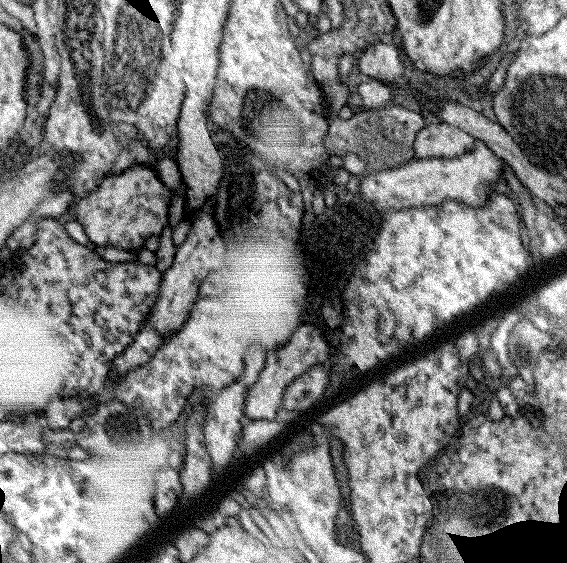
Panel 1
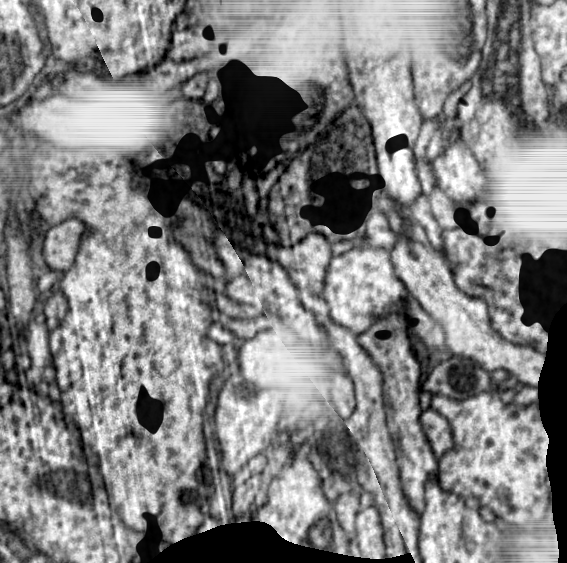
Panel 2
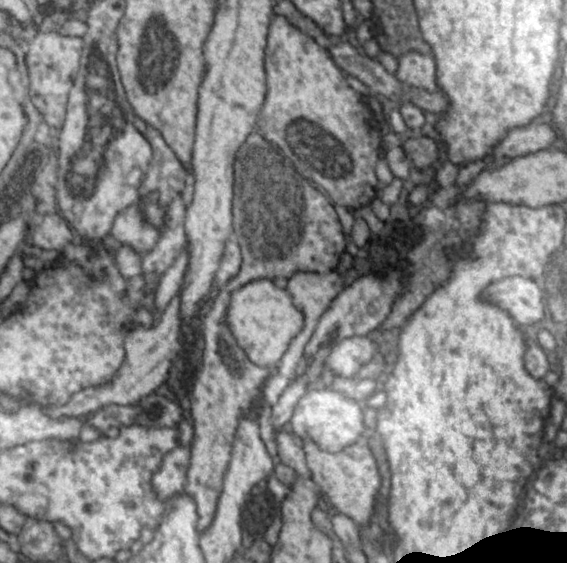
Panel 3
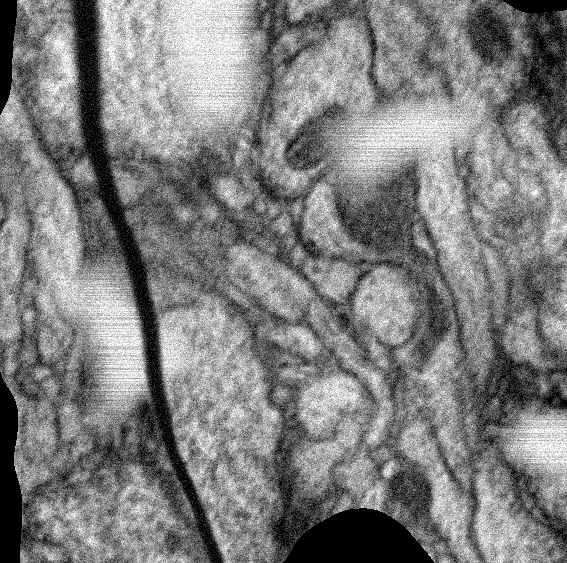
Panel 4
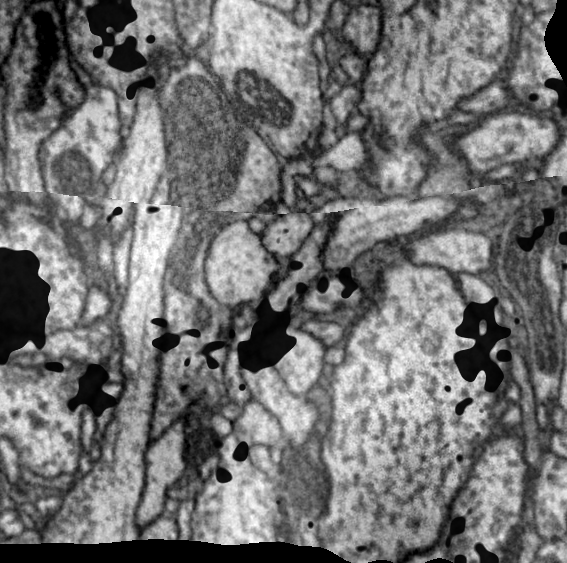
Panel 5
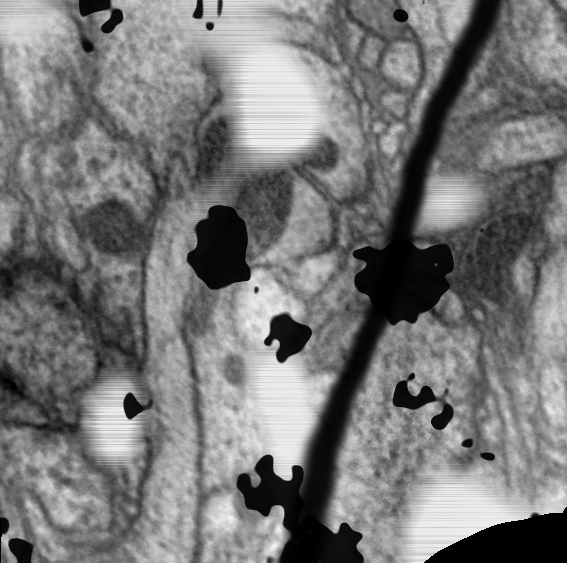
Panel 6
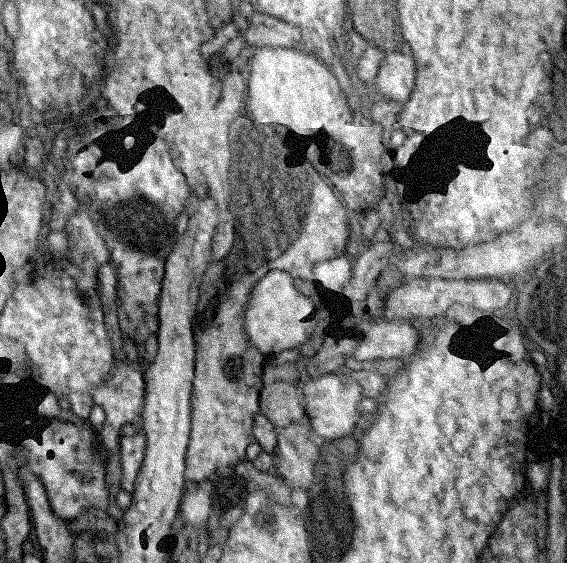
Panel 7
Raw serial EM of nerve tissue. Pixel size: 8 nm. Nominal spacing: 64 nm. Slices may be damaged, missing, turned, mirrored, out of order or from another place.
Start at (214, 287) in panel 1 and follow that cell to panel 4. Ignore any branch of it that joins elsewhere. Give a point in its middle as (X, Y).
(419, 239)

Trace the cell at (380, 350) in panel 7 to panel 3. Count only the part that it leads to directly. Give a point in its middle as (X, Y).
(348, 356)

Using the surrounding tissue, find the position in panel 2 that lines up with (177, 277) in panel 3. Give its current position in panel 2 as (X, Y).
(436, 243)

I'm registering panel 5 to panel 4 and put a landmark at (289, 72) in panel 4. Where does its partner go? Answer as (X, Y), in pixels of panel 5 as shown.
(291, 30)

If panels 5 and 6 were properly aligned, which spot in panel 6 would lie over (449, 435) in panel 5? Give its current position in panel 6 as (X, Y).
(431, 446)

